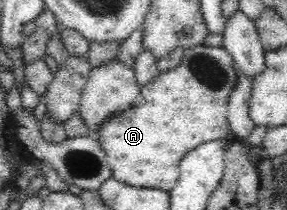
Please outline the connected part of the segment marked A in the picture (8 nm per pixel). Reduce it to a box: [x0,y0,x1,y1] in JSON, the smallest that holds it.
[95,45,238,192]

